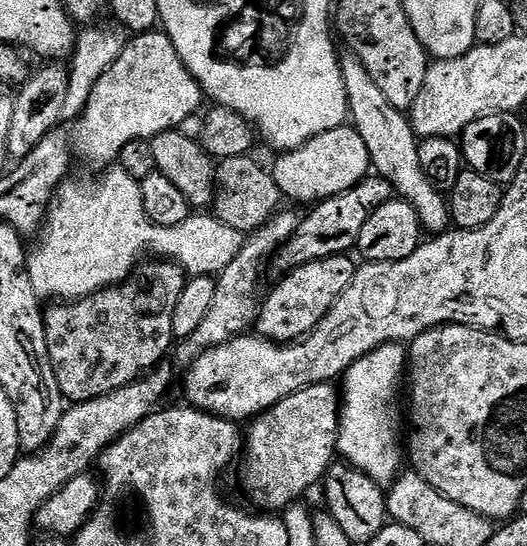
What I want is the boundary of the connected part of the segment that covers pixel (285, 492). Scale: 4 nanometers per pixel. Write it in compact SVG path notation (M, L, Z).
M321 382L315 386L309 386L304 388L300 392L292 392L292 396L288 396L284 400L280 400L273 406L272 409L266 410L260 415L257 415L249 423L248 429L244 434L244 454L246 450L246 463L242 466L242 486L250 493L250 498L255 502L257 509L262 512L282 512L287 507L295 505L299 501L298 498L301 494L306 494L314 485L321 483L325 479L326 474L329 472L330 467L334 465L336 461L336 451L338 449L338 412L340 409L340 390L337 385L329 382Z

